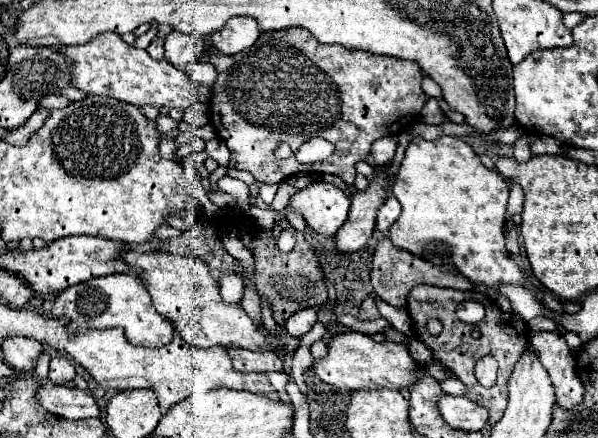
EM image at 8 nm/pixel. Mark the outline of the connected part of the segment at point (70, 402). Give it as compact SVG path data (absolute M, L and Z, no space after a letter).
M42 384L38 390L40 404L62 418L80 420L80 418L98 418L100 408L88 390L70 388L70 386L56 386L56 384Z

